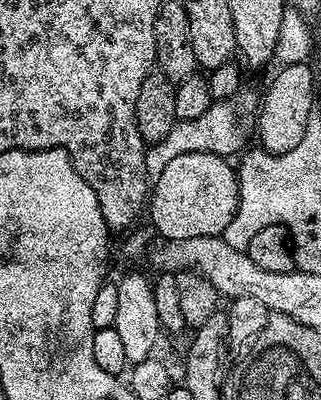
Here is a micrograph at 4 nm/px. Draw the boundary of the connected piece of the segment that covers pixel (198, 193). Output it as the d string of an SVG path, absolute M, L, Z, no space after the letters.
M181 153L181 157L173 157L173 161L169 161L169 165L165 165L165 169L161 169L159 175L154 176L153 186L149 191L149 215L151 211L151 223L155 226L155 231L159 237L163 239L189 239L191 237L209 237L210 235L222 236L225 225L229 225L229 221L233 221L233 213L237 213L237 205L239 204L239 177L234 166L231 167L226 158L213 153Z

